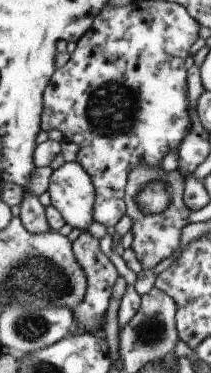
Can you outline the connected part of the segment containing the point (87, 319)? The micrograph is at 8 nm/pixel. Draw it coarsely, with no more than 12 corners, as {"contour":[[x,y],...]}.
{"contour":[[83,231],[71,242],[85,272],[84,296],[73,309],[78,332],[104,322],[114,280],[112,262]]}

